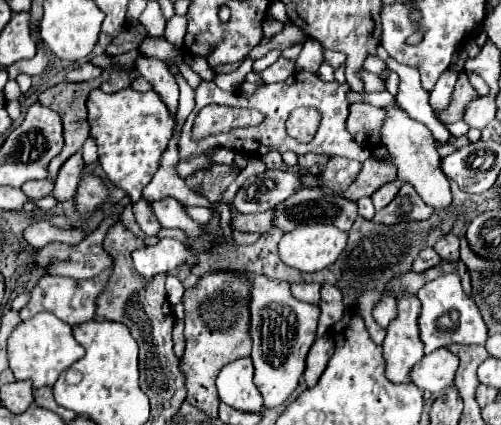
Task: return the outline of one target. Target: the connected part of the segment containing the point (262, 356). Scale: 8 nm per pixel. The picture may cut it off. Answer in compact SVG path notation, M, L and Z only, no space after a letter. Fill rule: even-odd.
M238 272L252 282L252 302L250 302L250 336L252 336L252 362L254 362L254 384L264 398L264 408L276 408L284 404L298 378L304 372L306 354L316 340L316 326L320 308L308 302L300 302L290 294L290 284L266 278L254 272Z

